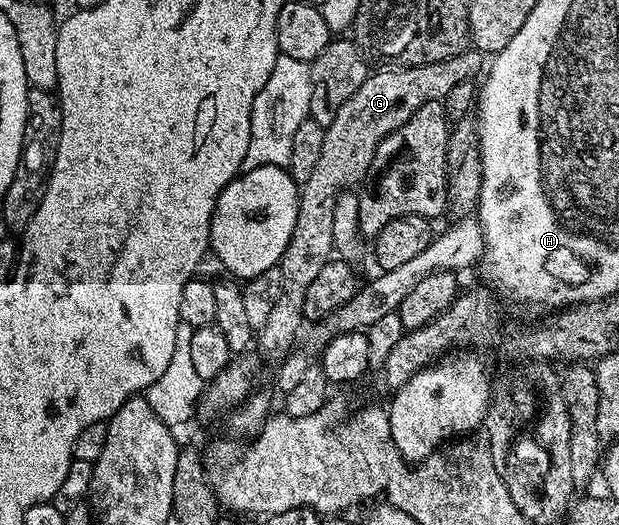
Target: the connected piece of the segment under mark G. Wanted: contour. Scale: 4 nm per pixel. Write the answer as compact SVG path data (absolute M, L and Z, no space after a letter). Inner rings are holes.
M468 51L428 65L383 67L380 73L372 72L367 76L365 83L361 83L361 87L357 87L357 91L353 91L345 103L341 103L333 123L325 126L325 147L321 147L321 159L317 159L313 175L309 175L309 179L301 186L295 230L277 266L283 276L281 296L271 308L269 319L265 319L257 331L257 349L259 345L263 353L284 352L291 347L289 345L299 328L305 325L305 291L309 291L315 276L324 269L325 263L333 259L335 253L334 203L340 192L357 186L355 184L358 181L368 180L379 142L402 127L424 103L443 99L457 83L472 80L474 73L484 68L483 61L485 65L484 54Z

